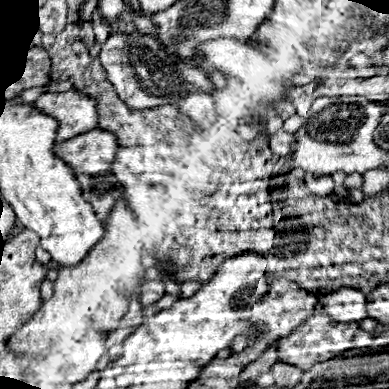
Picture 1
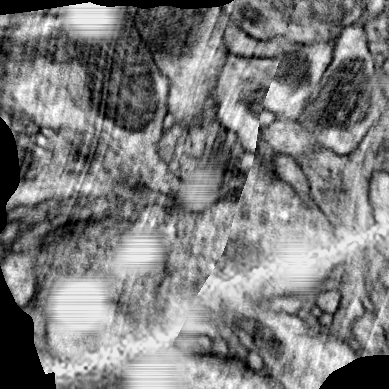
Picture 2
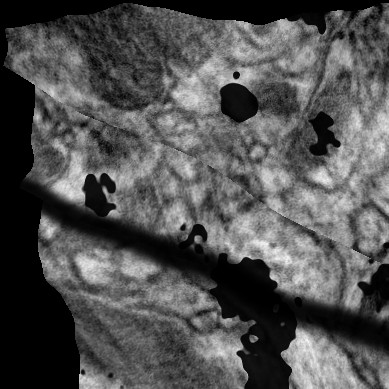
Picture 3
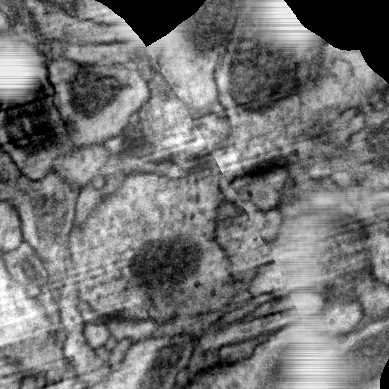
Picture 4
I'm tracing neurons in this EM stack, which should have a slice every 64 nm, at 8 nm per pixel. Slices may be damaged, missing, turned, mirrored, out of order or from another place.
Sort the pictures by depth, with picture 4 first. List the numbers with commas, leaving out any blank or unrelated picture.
4, 2, 3, 1

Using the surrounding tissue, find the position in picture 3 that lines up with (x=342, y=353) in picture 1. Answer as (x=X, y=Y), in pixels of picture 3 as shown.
(x=149, y=310)

